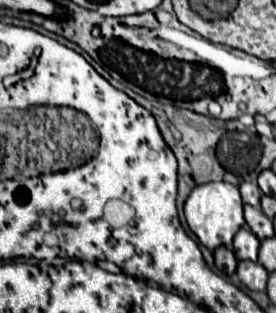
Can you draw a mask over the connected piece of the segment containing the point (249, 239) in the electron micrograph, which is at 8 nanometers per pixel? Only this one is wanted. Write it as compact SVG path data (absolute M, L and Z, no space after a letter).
M240 228L238 234L234 236L234 254L238 260L258 260L258 246L260 240L248 230L248 228Z

